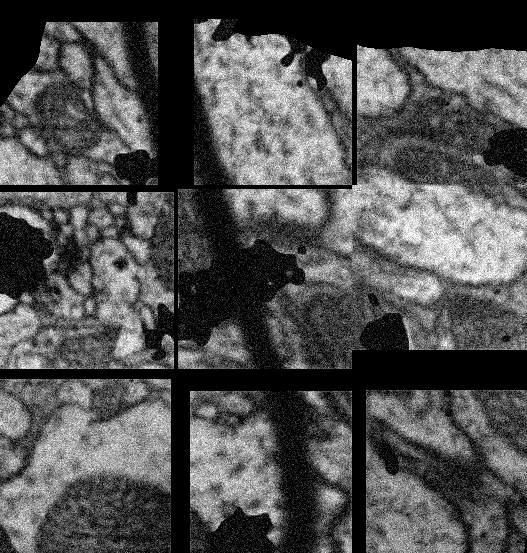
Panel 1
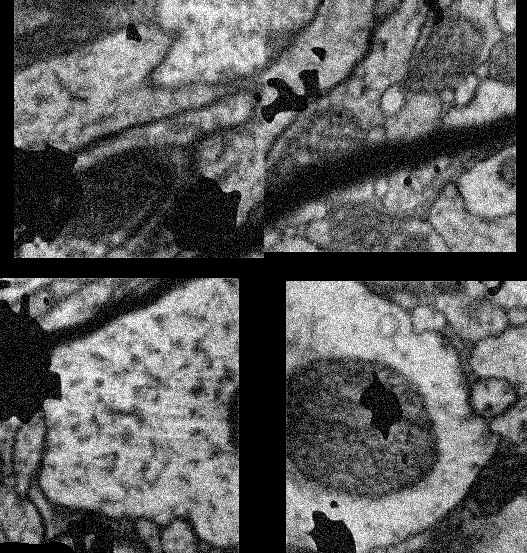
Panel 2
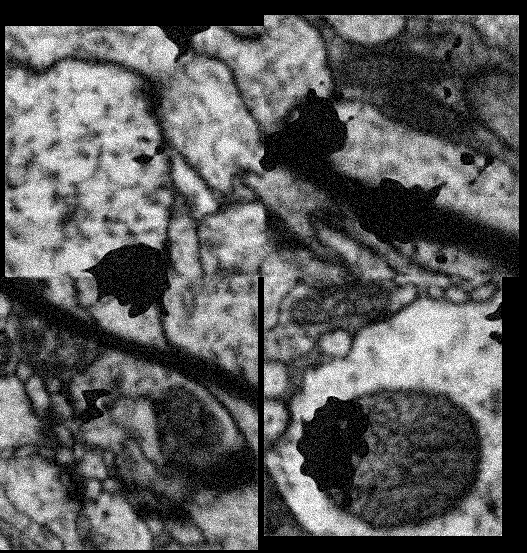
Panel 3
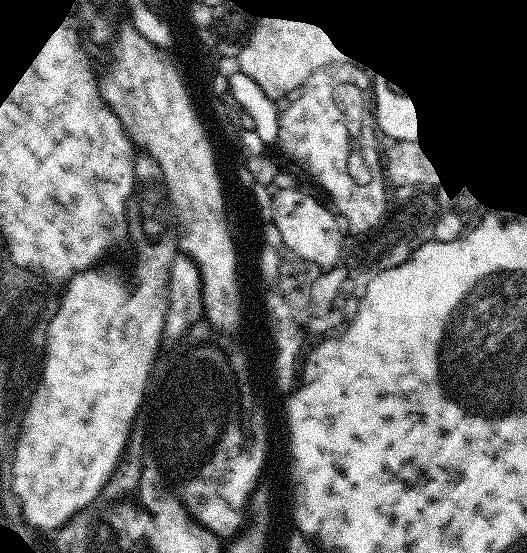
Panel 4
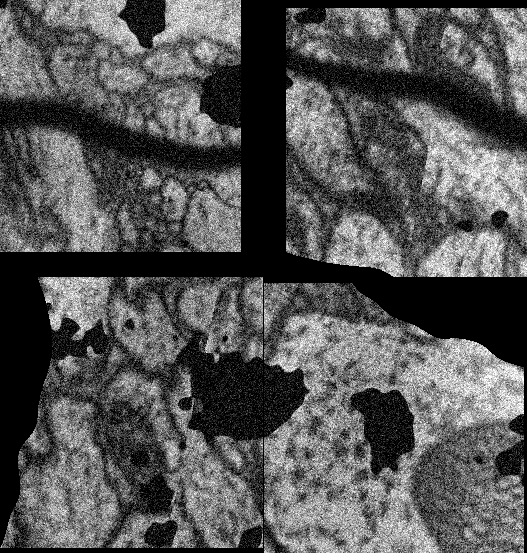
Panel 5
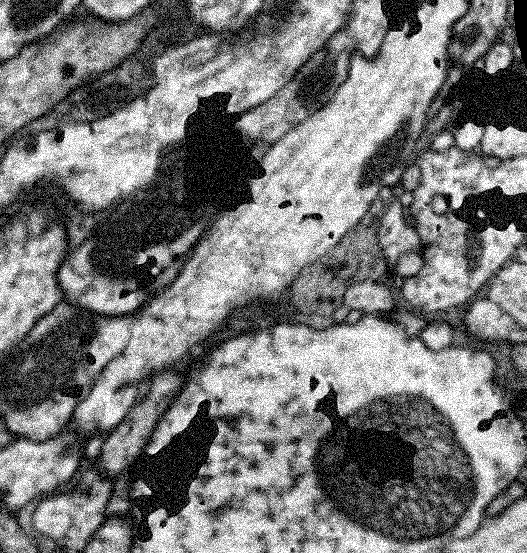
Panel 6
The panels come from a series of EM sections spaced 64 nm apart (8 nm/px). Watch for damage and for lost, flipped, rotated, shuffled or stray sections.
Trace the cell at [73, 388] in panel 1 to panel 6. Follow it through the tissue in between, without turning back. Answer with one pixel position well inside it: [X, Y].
[438, 335]

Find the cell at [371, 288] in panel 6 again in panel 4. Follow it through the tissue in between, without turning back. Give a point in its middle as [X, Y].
[326, 287]

